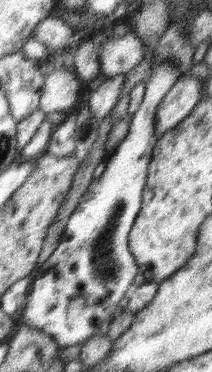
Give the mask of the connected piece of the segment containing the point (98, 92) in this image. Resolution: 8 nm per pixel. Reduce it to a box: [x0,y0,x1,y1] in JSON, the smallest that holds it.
[86,75,124,121]

